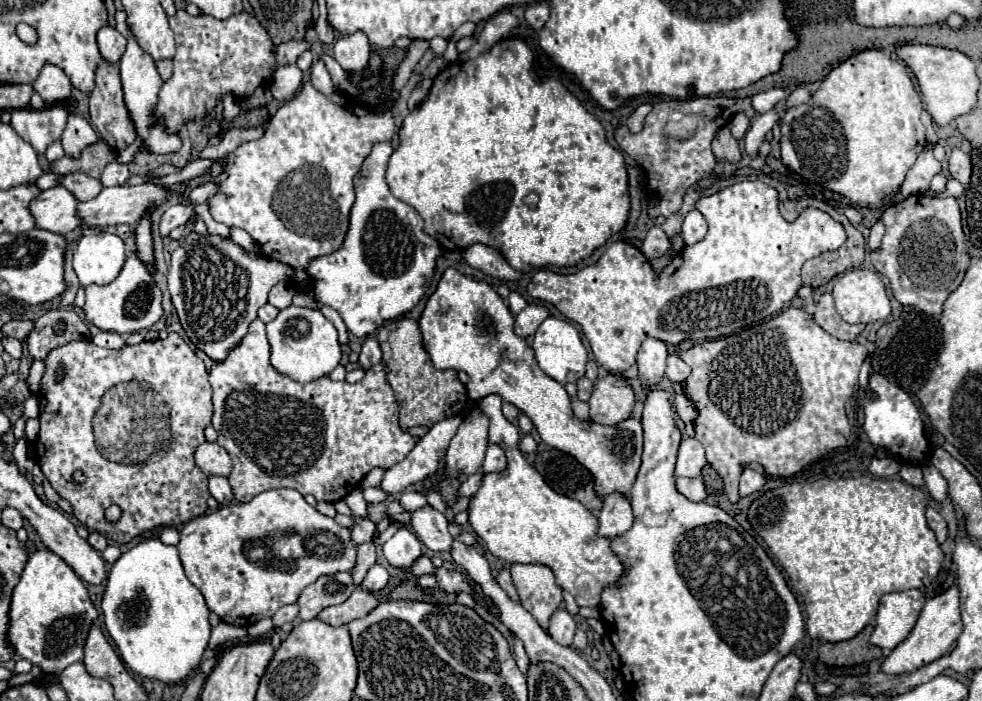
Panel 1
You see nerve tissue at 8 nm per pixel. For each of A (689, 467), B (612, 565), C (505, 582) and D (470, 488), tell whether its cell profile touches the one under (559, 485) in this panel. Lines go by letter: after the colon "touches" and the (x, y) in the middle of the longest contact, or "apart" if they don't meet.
A: apart
B: touches (558, 492)
C: apart
D: apart

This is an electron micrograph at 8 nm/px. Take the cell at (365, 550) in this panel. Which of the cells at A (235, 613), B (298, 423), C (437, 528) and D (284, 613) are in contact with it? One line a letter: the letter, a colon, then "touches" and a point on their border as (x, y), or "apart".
A: touches (355, 559)
B: apart
C: apart
D: apart

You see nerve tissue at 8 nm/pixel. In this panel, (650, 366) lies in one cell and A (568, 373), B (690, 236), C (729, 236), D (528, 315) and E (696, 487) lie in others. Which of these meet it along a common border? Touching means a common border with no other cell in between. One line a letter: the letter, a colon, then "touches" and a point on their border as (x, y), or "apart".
A: apart
B: apart
C: touches (648, 338)
D: apart
E: apart

